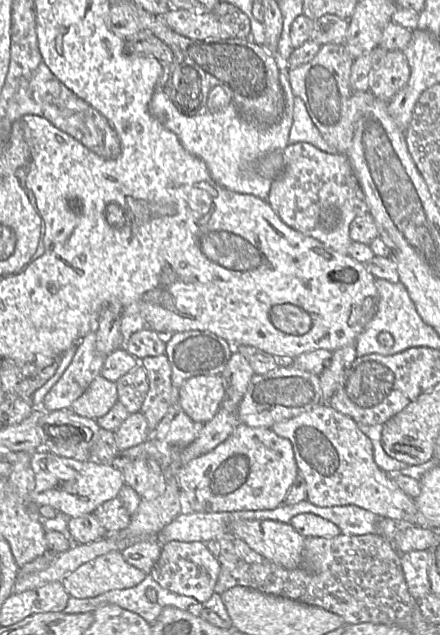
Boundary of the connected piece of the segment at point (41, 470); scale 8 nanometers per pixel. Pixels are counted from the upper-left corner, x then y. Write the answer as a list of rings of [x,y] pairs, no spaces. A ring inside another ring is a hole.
[[[40,450],[31,455],[31,466],[35,480],[35,487],[30,495],[31,501],[37,506],[53,507],[57,512],[71,518],[93,513],[102,503],[116,498],[124,485],[122,469],[95,460],[78,461]]]

